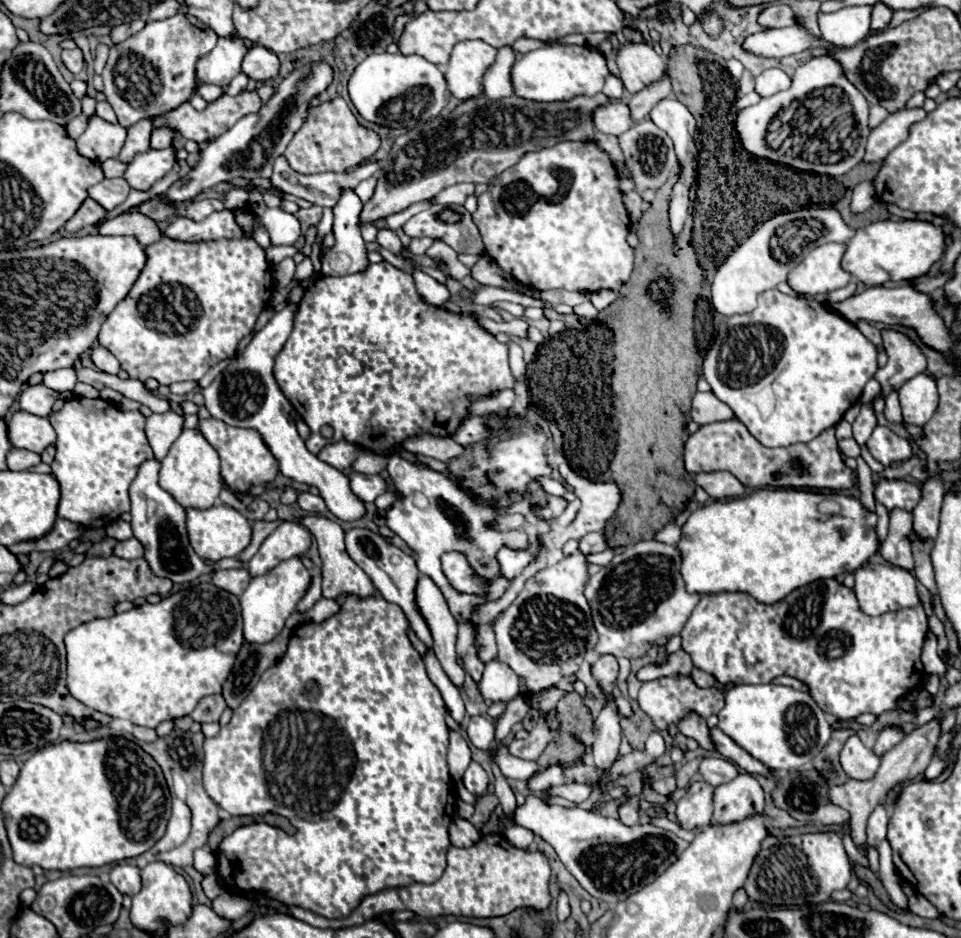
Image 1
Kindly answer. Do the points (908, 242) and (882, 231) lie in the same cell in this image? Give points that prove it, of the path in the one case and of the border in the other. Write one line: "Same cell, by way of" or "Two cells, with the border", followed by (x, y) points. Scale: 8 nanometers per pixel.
Same cell, by way of (895, 237)

